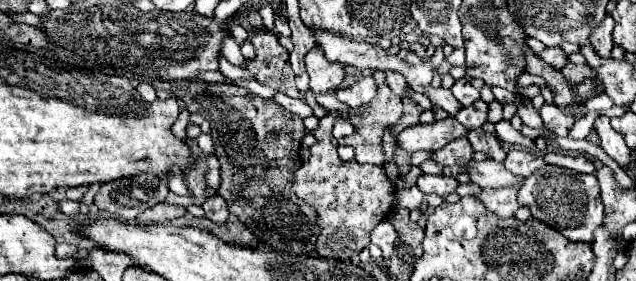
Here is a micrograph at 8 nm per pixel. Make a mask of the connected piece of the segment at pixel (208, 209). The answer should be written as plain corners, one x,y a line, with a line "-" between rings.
215,195
215,197
207,199
207,201
203,203
203,211
205,211
205,217
211,219
213,223
225,223
227,217
229,217
227,201
225,201
221,195

